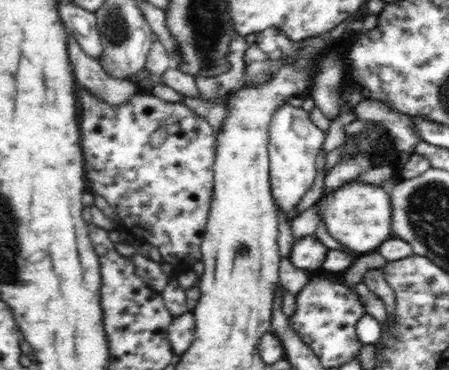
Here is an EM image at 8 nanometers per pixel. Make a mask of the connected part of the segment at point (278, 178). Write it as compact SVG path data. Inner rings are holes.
M289 103L281 106L270 120L269 146L270 183L273 198L291 222L297 215L297 204L311 188L317 174L316 158L321 151L327 132L323 132L311 122L309 113L303 107L295 108Z

